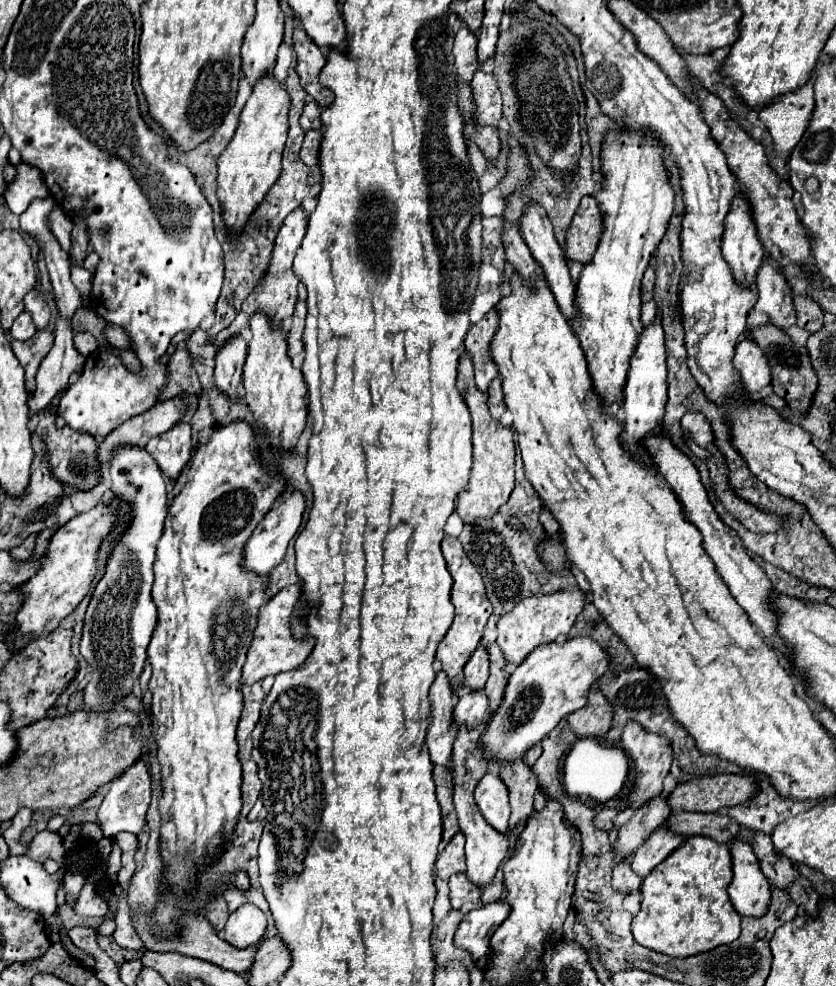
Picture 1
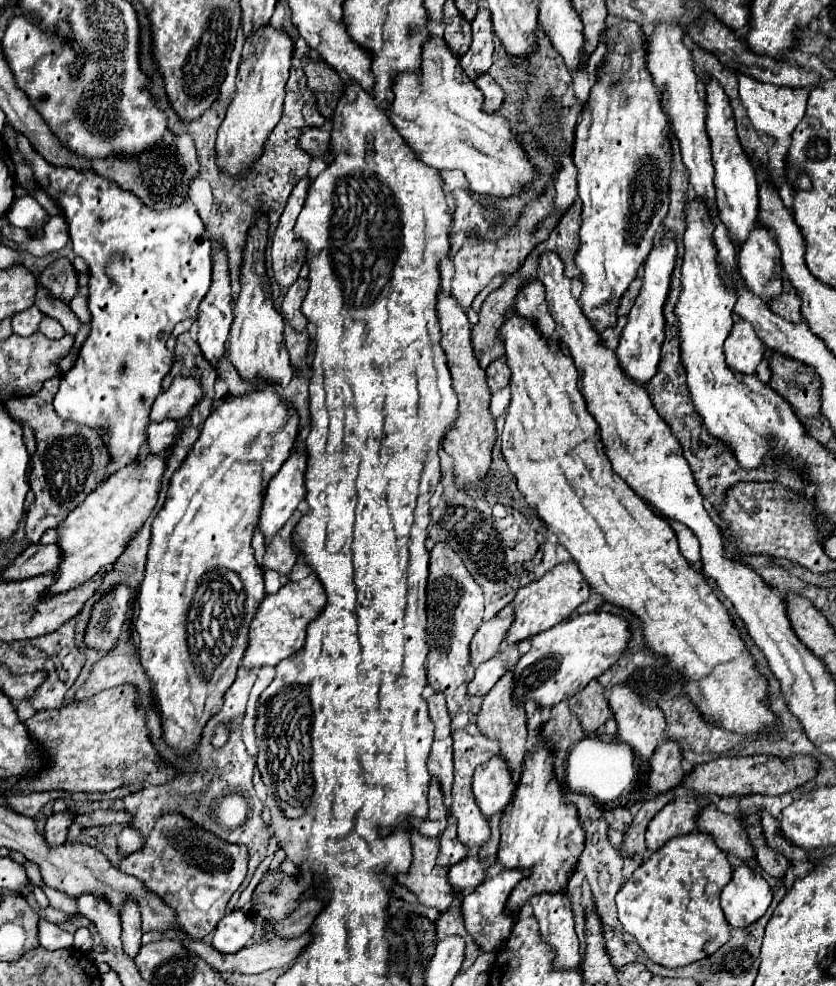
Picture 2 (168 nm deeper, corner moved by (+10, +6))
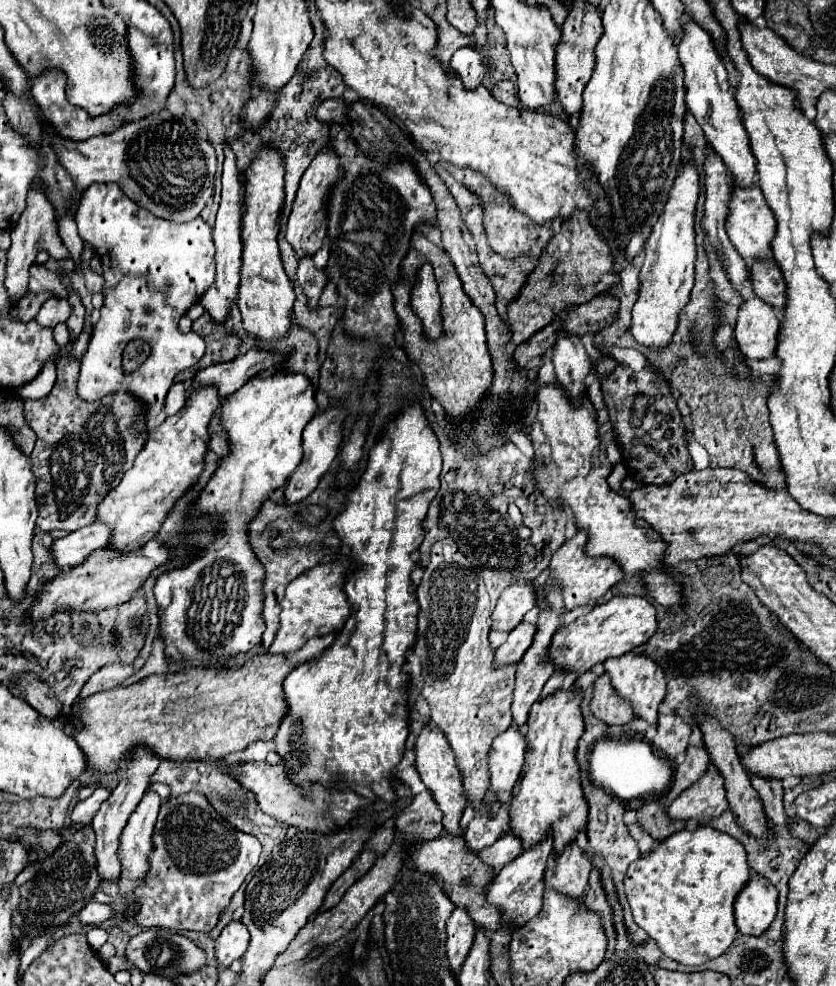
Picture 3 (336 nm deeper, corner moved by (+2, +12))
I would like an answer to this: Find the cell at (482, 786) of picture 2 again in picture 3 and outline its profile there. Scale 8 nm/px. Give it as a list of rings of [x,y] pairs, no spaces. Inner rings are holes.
[[[510,726],[506,732],[502,732],[502,736],[494,738],[490,750],[490,786],[496,792],[514,790],[524,766],[526,752],[528,744],[518,726]]]

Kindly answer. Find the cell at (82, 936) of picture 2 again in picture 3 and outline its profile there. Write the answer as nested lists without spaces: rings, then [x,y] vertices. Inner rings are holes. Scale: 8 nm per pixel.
[[[90,928],[88,934],[86,934],[86,938],[88,938],[88,944],[90,944],[94,950],[98,950],[98,948],[106,942],[108,934],[106,934],[104,928]]]

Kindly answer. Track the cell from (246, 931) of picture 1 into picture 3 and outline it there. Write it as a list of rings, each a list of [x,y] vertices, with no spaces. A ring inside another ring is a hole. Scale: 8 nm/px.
[[[230,922],[220,938],[216,940],[216,960],[218,960],[218,968],[226,970],[234,960],[238,960],[250,942],[250,932],[242,922]]]

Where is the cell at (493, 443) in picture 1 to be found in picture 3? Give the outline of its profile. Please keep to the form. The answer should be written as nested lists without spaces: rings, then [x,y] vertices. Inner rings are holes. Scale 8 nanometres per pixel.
[[[416,230],[414,236],[410,238],[410,248],[402,260],[402,274],[394,282],[392,294],[394,294],[394,310],[402,326],[402,342],[404,342],[402,346],[410,362],[420,368],[424,386],[430,392],[430,396],[438,400],[450,416],[462,418],[468,406],[478,404],[484,392],[492,384],[492,360],[486,348],[484,316],[478,308],[474,308],[472,300],[462,290],[460,278],[454,270],[450,256],[444,250],[440,250],[436,244],[432,244],[424,234],[420,234],[420,230]],[[422,264],[432,264],[438,282],[438,292],[442,298],[440,316],[442,316],[444,334],[436,340],[428,340],[424,336],[422,320],[410,308],[410,292]]]

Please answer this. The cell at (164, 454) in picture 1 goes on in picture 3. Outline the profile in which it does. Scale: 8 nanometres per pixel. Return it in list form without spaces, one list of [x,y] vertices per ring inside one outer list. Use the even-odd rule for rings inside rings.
[[[176,382],[176,384],[170,388],[168,396],[166,396],[166,404],[164,404],[166,414],[168,414],[168,416],[174,416],[174,414],[184,406],[184,402],[186,402],[186,384]]]

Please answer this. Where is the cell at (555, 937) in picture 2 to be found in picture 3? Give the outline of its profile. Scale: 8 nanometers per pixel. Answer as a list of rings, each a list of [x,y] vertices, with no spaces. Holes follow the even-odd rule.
[[[570,842],[548,866],[544,882],[546,888],[556,888],[558,892],[584,900],[584,890],[588,884],[588,874],[592,870],[590,856],[584,854],[576,842]]]

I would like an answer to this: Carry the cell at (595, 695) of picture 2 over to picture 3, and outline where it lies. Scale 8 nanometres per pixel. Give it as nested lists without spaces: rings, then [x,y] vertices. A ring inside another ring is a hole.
[[[602,674],[594,684],[594,698],[590,708],[592,714],[606,724],[628,724],[636,718],[632,704],[614,692],[610,676],[606,674]]]

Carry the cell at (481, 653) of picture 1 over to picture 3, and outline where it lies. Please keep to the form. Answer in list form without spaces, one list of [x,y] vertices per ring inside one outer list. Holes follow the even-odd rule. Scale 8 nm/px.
[[[514,582],[506,588],[492,612],[492,628],[510,632],[516,624],[522,622],[524,614],[534,608],[538,602],[536,588],[532,582]]]

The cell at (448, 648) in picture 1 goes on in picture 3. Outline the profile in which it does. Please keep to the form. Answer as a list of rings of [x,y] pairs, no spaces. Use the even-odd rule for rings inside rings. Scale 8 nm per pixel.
[[[444,538],[432,546],[430,564],[418,588],[418,632],[414,654],[422,662],[422,696],[430,706],[430,720],[450,740],[458,768],[464,776],[464,794],[480,808],[488,788],[488,752],[492,740],[510,728],[516,664],[494,668],[494,650],[488,640],[490,596],[482,576],[466,560],[454,540]]]

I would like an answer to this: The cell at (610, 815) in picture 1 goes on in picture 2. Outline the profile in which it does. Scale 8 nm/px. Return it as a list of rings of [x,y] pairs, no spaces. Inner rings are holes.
[[[614,808],[612,814],[614,814],[614,822],[610,824],[610,828],[624,832],[630,826],[630,822],[632,822],[632,814],[626,808]]]

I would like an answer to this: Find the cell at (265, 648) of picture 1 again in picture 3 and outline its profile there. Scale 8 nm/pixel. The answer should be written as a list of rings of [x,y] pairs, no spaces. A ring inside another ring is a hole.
[[[336,560],[328,564],[318,564],[288,584],[284,600],[282,600],[280,628],[276,632],[272,646],[268,648],[270,654],[296,652],[306,644],[308,638],[338,632],[346,624],[352,612],[346,592],[344,592],[344,578],[348,572],[350,572],[350,562]]]

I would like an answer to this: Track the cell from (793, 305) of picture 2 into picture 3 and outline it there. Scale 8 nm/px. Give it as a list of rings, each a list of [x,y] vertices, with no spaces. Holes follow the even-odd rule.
[[[772,258],[754,260],[748,270],[754,294],[764,302],[782,308],[786,304],[786,282],[778,264]]]

